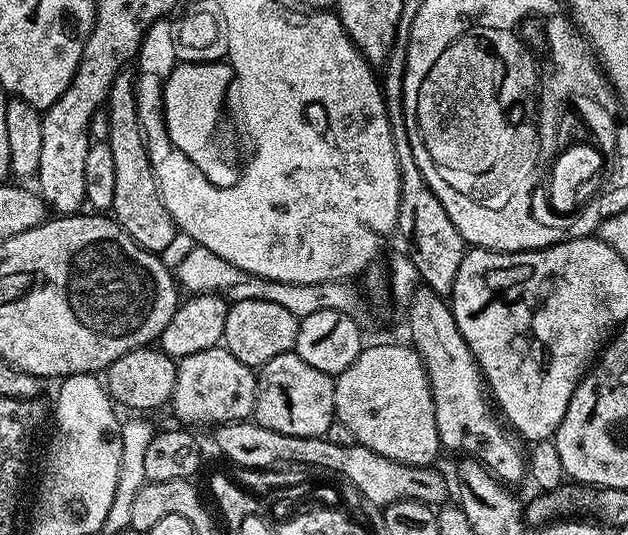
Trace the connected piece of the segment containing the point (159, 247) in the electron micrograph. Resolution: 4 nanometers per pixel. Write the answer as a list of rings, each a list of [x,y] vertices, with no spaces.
[[[125,69],[118,73],[118,77],[114,77],[114,85],[106,100],[110,121],[106,141],[110,145],[110,153],[114,153],[114,205],[111,214],[123,231],[142,249],[164,253],[178,236],[178,228],[162,201],[152,172],[153,167],[139,125],[138,101],[135,100],[136,79],[130,72]]]

